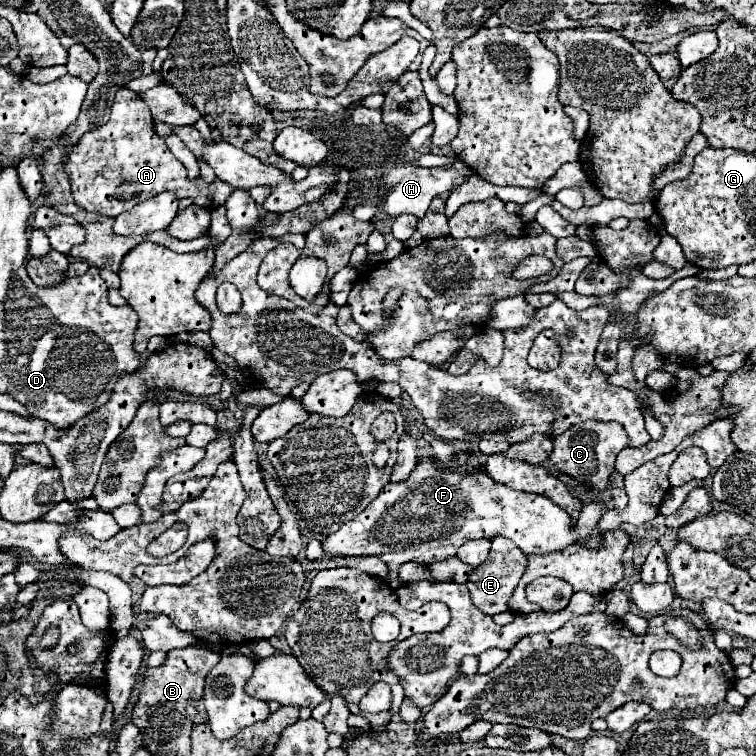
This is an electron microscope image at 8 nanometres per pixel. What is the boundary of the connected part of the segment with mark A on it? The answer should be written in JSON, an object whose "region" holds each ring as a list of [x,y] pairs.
{"region":[[[122,88],[116,94],[108,124],[84,134],[64,166],[72,182],[72,196],[76,198],[76,204],[88,212],[98,212],[110,218],[132,210],[136,204],[154,198],[160,192],[174,192],[178,198],[192,198],[196,206],[212,210],[222,206],[234,190],[220,180],[212,184],[206,184],[202,178],[190,180],[184,164],[168,150],[164,138],[154,134],[152,114],[146,102],[128,88]]]}

